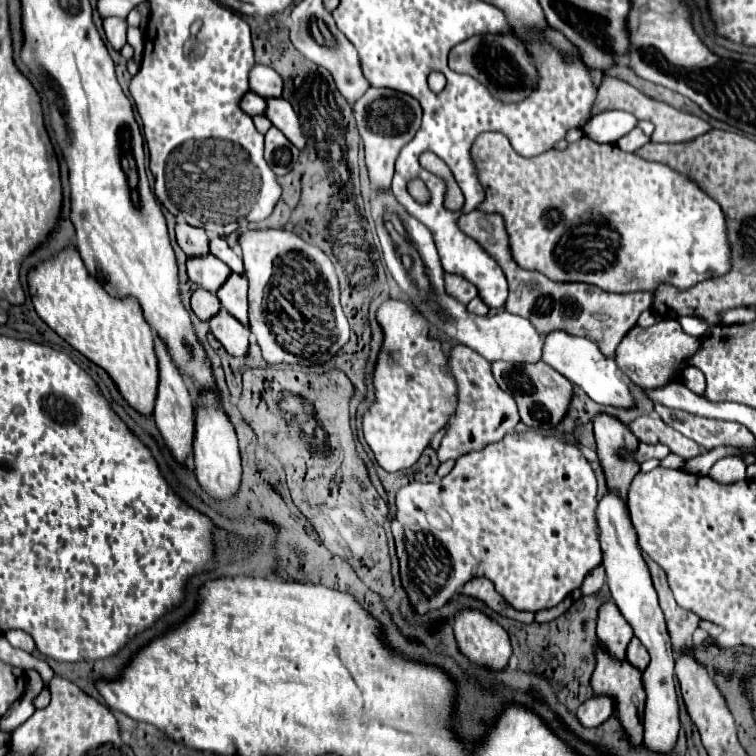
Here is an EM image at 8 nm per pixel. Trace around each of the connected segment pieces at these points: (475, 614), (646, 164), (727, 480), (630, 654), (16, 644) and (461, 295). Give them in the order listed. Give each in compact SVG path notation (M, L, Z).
M457 610L453 630L459 650L477 664L501 670L511 658L511 644L507 630L491 620L483 610Z
M483 132L477 136L473 148L473 158L477 162L477 172L479 172L479 182L483 184L487 198L479 206L483 212L499 212L505 218L505 226L511 238L511 252L513 258L519 266L529 268L529 270L539 270L541 274L549 276L555 282L587 282L595 284L603 290L609 292L637 292L637 290L655 290L661 284L671 284L679 290L693 288L693 284L699 284L701 280L709 280L713 276L723 276L731 268L731 248L727 240L727 224L725 224L725 214L719 208L719 204L699 188L695 180L689 176L669 168L667 164L661 162L651 162L645 160L637 154L621 152L617 144L599 144L587 136L583 136L579 142L569 144L565 150L547 150L541 156L533 158L523 158L519 156L513 146L509 144L507 136L501 132Z
M729 455L713 464L709 476L722 484L731 484L746 479L746 469L747 465L742 456Z
M633 636L633 640L629 642L629 648L627 648L627 660L639 668L639 670L645 670L647 664L649 664L649 654L647 654L647 648L637 640L637 636Z
M9 630L5 632L5 638L9 640L9 644L13 648L19 648L19 650L25 650L25 652L33 652L35 650L35 642L29 634L21 632L21 630Z
M445 276L445 286L447 286L447 292L453 294L455 298L459 298L461 302L471 302L475 296L477 296L477 288L475 284L469 284L469 280L465 280L463 276Z

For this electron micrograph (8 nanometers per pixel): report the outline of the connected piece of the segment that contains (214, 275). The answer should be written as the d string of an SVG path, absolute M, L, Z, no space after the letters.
M209 254L199 258L189 258L187 274L189 274L189 280L195 282L199 288L217 292L217 288L221 288L221 284L225 284L225 280L231 276L231 270L219 258Z

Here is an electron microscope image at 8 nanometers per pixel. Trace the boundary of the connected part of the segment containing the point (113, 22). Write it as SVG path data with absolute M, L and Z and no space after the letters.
M111 16L111 18L105 18L103 28L105 28L105 36L113 44L113 48L121 50L123 44L127 42L127 20Z

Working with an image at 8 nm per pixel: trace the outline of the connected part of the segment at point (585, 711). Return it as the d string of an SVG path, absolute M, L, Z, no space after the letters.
M593 696L587 702L583 702L577 710L577 718L583 726L595 728L603 724L615 710L615 700L611 696Z

